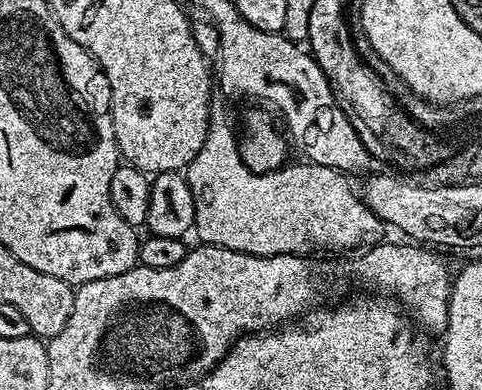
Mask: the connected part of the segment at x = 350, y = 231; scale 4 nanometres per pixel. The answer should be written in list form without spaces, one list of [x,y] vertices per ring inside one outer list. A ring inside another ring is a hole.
[[[214,109],[209,120],[209,135],[199,148],[199,156],[191,160],[187,177],[191,196],[195,196],[195,234],[207,246],[222,246],[235,252],[247,252],[255,256],[275,256],[276,254],[300,254],[312,246],[334,246],[337,250],[353,250],[356,246],[368,248],[377,245],[386,237],[386,223],[370,207],[366,206],[362,195],[353,191],[353,186],[342,171],[326,166],[292,166],[286,164],[280,170],[266,174],[253,174],[240,156],[239,138],[231,123],[221,110]]]

